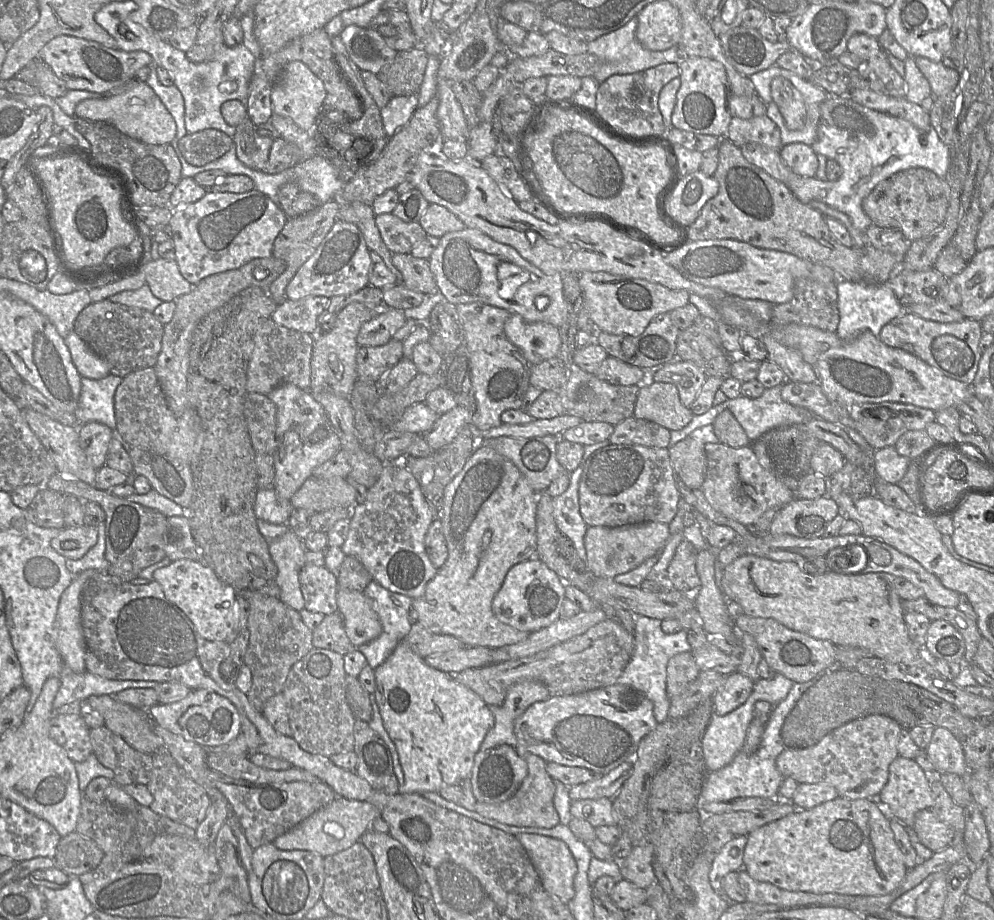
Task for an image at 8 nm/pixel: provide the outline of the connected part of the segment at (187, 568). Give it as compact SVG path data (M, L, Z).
M179 559L153 573L166 598L177 605L191 620L197 632L209 641L229 641L237 633L238 604L235 590L223 583L202 561Z

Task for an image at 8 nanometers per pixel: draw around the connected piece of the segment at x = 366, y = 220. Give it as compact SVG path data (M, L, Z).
M337 193L333 200L339 205L339 218L355 224L362 232L370 251L374 251L383 259L389 270L395 275L397 284L403 284L403 276L393 265L392 252L387 248L375 222L372 207L358 201L348 201L343 193Z

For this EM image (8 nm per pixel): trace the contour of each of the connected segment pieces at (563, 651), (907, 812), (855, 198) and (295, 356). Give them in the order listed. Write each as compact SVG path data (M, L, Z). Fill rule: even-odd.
M606 619L585 633L534 655L466 669L455 674L455 678L477 693L488 706L503 703L509 688L525 680L541 682L551 697L567 696L617 684L618 678L631 659L633 649L633 634L620 624Z
M898 756L889 766L888 781L876 801L912 831L917 813L933 807L931 778L936 777L927 775L914 759Z
M829 95L820 105L817 140L811 147L816 154L837 161L842 168L841 177L836 181L823 181L816 176L802 177L794 173L788 179L787 187L804 204L817 200L845 213L853 226L863 233L872 221L862 208L862 200L878 183L916 166L945 178L952 166L951 150L933 128L922 132L907 120L837 95Z
M271 318L265 320L254 336L247 370L247 393L269 395L276 387L285 383L310 390L313 344L313 335L279 325Z

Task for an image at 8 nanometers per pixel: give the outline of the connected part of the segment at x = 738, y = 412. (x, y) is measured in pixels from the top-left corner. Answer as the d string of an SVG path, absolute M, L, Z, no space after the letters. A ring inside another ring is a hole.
M782 385L773 388L765 389L763 394L755 399L744 396L739 396L734 399L727 399L723 403L713 406L710 410L702 415L694 415L691 422L681 430L671 431L670 447L677 442L687 438L694 430L702 428L707 425L713 425L715 419L724 410L729 410L744 429L751 444L759 440L765 433L781 426L788 426L794 424L805 424L810 418L814 417L808 410L795 407L783 401L781 397Z

